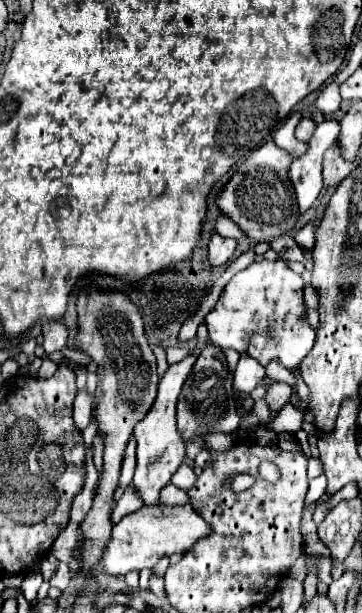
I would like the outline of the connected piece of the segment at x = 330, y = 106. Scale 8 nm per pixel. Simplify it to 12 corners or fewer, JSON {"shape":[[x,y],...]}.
{"shape":[[339,83],[319,91],[315,105],[325,117],[341,105]]}

